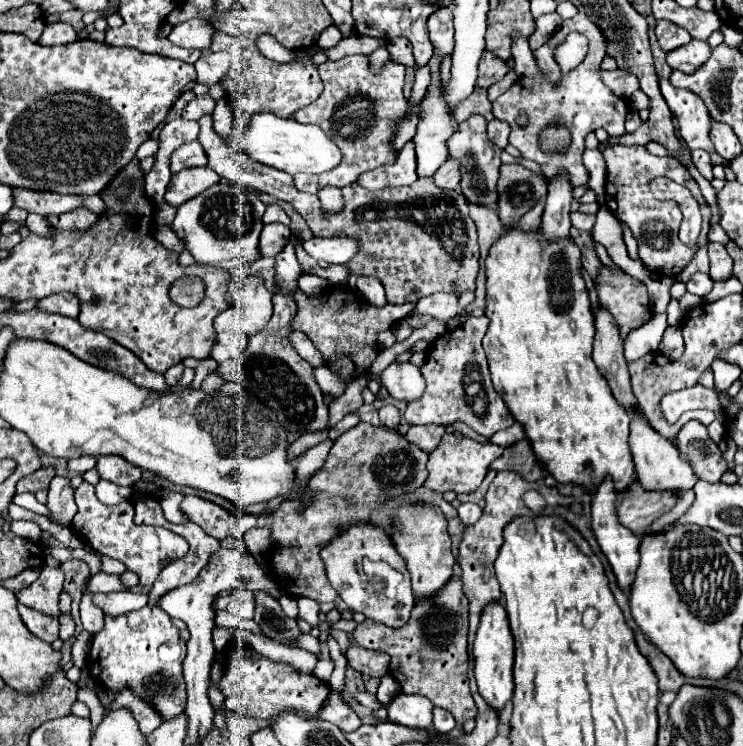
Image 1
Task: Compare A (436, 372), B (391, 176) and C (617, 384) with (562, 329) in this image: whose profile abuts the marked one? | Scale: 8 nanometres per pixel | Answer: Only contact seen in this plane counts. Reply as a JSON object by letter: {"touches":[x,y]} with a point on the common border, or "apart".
{"A":{"touches":[489,369]},"B":"apart","C":{"touches":[603,375]}}

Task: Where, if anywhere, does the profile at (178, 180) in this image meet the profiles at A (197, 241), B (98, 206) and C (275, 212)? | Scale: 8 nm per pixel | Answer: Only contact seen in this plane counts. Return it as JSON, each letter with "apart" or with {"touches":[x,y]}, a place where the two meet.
{"A":{"touches":[212,184]},"B":"apart","C":"apart"}

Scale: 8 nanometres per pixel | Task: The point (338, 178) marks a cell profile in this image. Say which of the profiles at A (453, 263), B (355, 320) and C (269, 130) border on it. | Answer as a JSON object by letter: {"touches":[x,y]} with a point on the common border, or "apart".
{"A":{"touches":[301,190]},"B":"apart","C":{"touches":[329,138]}}

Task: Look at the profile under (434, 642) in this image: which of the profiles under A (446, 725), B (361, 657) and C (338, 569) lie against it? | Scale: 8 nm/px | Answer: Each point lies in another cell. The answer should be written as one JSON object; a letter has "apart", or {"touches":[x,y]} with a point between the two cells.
{"A":{"touches":[449,712]},"B":{"touches":[376,650]},"C":{"touches":[390,626]}}

